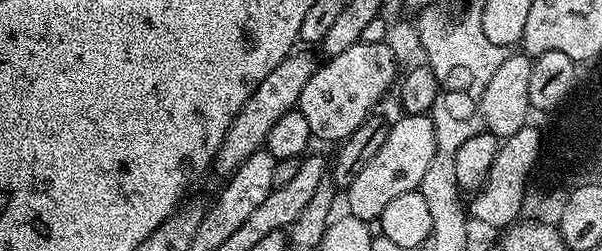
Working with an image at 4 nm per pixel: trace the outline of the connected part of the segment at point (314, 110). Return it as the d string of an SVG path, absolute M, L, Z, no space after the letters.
M363 41L356 42L352 47L348 47L348 51L340 51L340 55L335 57L326 57L325 60L315 68L312 79L308 79L308 83L304 83L304 91L300 91L300 99L296 108L301 111L304 115L305 121L308 123L310 128L311 138L317 139L318 137L322 141L335 141L335 143L341 143L349 139L350 136L356 131L361 124L364 124L366 118L371 116L375 112L374 109L378 105L378 100L385 95L386 92L391 92L392 86L395 84L396 78L399 76L400 68L398 69L398 61L394 58L394 53L389 49L389 44L386 41L381 41L380 43L364 43Z

